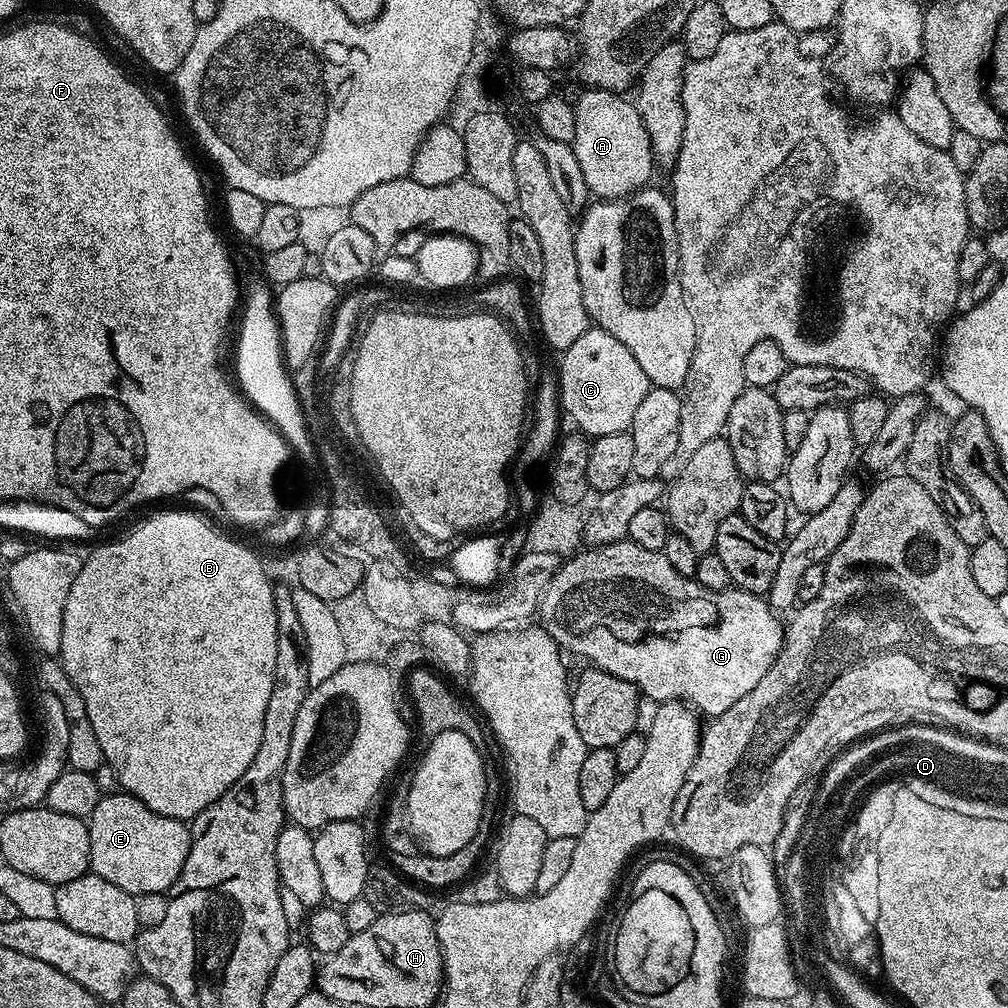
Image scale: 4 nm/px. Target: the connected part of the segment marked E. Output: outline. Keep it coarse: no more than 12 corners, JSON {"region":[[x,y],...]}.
{"region":[[121,790],[86,823],[91,871],[130,895],[167,893],[192,841]]}

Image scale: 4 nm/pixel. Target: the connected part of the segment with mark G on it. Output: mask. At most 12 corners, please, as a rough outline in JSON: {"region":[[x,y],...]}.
{"region":[[627,538],[569,555],[565,653],[718,717],[774,666],[763,595]]}

